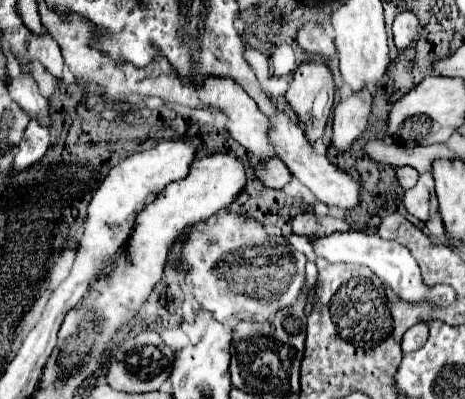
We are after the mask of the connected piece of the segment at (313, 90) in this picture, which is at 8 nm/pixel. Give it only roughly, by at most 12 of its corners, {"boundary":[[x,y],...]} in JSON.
{"boundary":[[303,63],[285,93],[309,143],[321,139],[333,107],[333,75]]}

